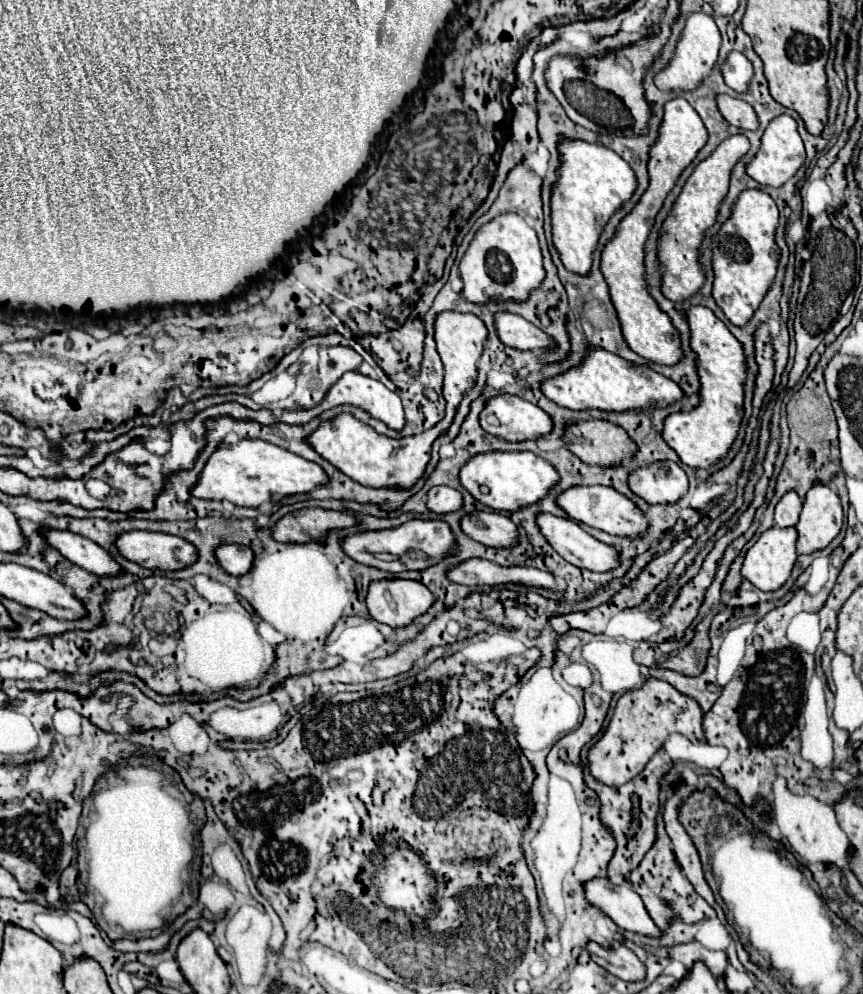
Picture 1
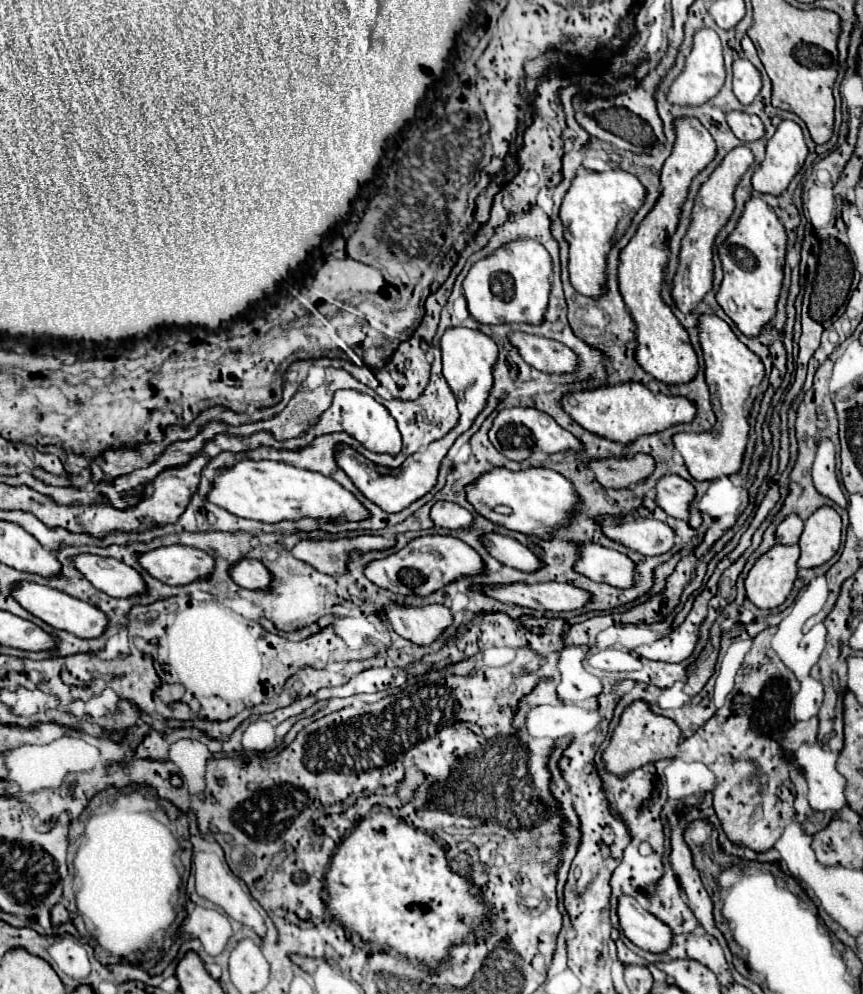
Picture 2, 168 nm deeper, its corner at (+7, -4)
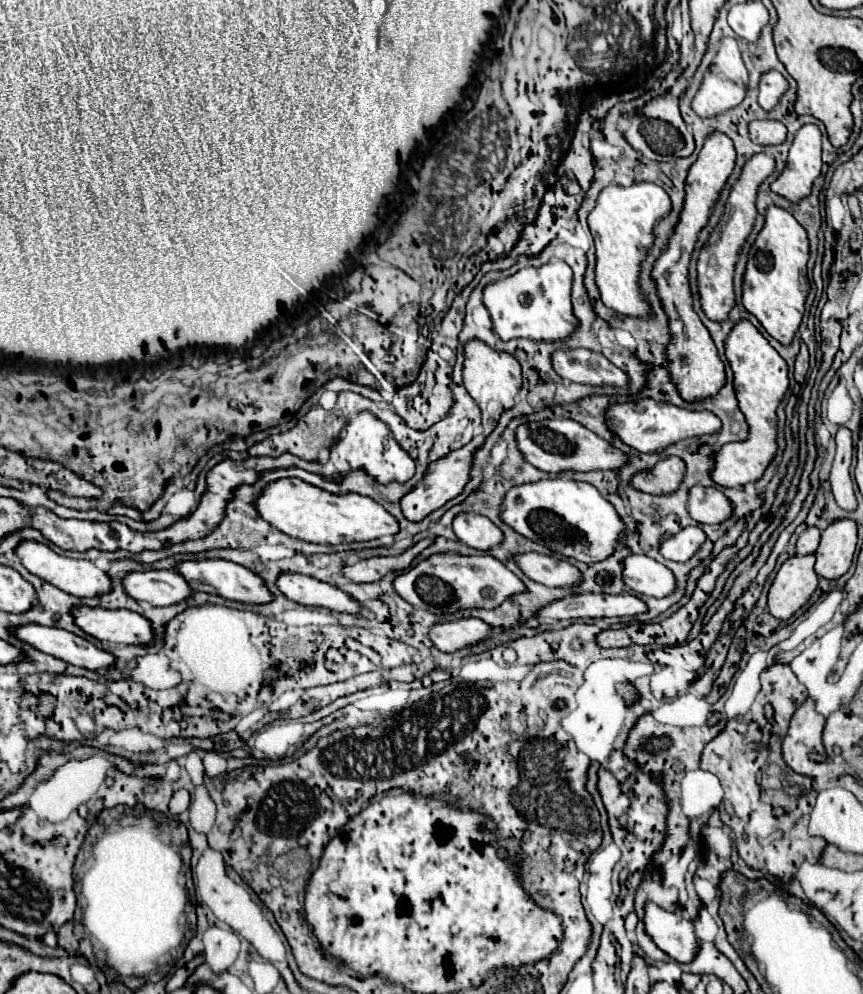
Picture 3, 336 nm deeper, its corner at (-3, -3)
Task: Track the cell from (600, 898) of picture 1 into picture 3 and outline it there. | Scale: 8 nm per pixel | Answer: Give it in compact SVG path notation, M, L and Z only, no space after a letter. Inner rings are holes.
M655 903L645 907L645 931L653 943L679 963L687 963L697 953L697 937L693 933L693 923L683 913L665 911Z

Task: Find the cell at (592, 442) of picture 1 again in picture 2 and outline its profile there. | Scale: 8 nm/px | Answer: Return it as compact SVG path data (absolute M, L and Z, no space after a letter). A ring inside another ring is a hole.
M637 454L629 460L591 460L591 472L605 488L629 488L649 478L655 470L655 460L647 454Z

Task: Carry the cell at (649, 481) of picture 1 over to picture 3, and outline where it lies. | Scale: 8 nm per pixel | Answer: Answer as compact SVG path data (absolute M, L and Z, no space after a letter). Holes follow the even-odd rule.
M695 485L689 491L687 509L697 523L721 523L731 515L733 505L719 489Z

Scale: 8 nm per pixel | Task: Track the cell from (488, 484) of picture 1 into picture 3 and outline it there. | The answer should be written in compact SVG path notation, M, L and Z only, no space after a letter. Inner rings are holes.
M561 477L511 487L503 499L501 519L523 537L585 563L609 557L625 529L615 507L593 485Z

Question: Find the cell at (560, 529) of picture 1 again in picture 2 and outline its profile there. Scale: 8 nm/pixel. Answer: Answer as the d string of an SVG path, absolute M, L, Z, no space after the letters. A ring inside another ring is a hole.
M581 544L581 558L577 560L577 572L585 574L595 582L605 582L615 588L633 588L635 584L635 562L617 552L603 548L599 544Z

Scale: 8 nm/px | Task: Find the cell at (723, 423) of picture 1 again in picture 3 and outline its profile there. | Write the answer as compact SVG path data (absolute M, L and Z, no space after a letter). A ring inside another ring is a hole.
M749 321L735 323L735 327L725 339L725 355L733 371L733 387L735 393L739 393L739 409L747 419L749 435L745 441L725 443L713 455L711 479L723 487L739 487L749 481L757 481L775 455L777 449L775 409L789 387L789 379L787 379L787 363Z

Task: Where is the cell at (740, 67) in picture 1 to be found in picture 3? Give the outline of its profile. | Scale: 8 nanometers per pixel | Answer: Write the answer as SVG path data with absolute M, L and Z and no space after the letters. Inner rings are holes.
M765 71L759 79L759 105L769 111L777 105L779 97L787 91L789 83L785 81L785 77L779 73L779 71Z

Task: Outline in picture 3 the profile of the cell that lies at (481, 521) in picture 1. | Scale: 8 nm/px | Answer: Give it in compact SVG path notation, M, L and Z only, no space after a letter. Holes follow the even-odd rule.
M517 553L515 563L533 581L547 587L569 587L581 583L581 573L565 559L555 559L543 553Z

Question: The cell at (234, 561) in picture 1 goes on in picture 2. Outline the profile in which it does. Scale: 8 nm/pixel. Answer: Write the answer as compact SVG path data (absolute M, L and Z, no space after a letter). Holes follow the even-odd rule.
M241 560L231 568L233 580L247 590L269 590L273 574L259 560Z

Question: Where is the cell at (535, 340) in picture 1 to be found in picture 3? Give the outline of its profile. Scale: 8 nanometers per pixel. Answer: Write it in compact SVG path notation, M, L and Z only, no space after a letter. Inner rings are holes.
M557 349L555 355L551 355L551 363L555 367L555 373L569 381L617 387L623 387L627 383L625 371L615 367L603 355L589 349Z

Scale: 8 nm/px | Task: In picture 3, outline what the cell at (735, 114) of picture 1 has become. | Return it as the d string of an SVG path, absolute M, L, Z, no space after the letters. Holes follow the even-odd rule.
M757 119L749 123L749 137L753 143L759 145L779 145L785 141L787 129L783 123L773 119Z

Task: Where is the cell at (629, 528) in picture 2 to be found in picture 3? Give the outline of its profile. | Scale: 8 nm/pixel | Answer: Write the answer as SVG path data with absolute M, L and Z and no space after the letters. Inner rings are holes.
M685 527L679 535L667 535L663 543L659 543L659 551L665 559L687 561L699 545L705 541L705 533L699 527Z

